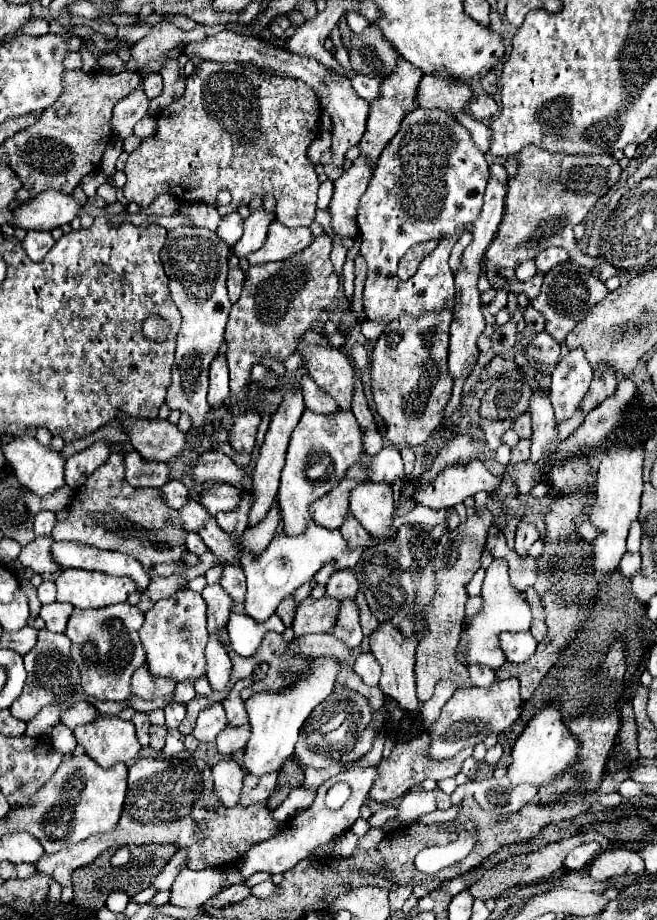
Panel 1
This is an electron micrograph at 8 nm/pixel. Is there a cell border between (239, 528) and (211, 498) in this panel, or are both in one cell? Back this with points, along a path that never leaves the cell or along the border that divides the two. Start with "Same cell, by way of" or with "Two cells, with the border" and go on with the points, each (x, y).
Two cells, with the border (215, 517), (217, 514), (223, 512), (230, 512), (235, 510), (235, 508), (238, 508), (238, 505), (240, 504), (242, 497), (246, 493), (248, 493)

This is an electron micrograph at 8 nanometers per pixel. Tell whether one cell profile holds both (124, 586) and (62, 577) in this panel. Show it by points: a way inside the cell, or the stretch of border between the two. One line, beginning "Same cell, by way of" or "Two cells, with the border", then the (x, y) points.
Same cell, by way of (123, 589)

